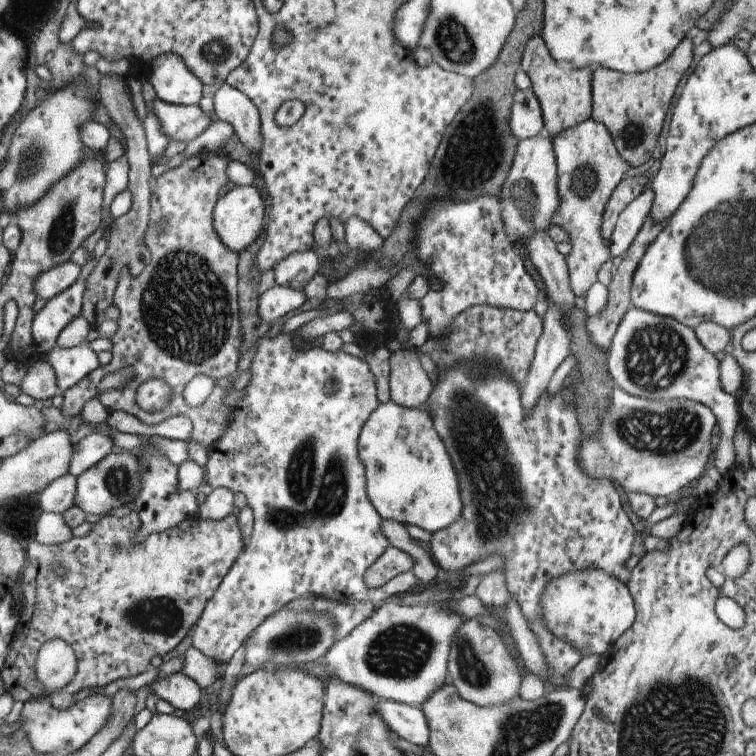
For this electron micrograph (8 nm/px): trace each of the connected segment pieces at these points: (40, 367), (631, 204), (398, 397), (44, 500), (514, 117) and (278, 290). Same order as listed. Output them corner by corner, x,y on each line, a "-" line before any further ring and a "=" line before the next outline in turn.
39,359
27,366
25,376
20,382
20,389
34,398
37,404
58,394
56,376
51,365
=
651,188
641,191
641,194
627,203
627,206
618,214
610,239
607,242
610,256
623,256
627,247
634,241
641,225
648,217
653,193
=
398,349
389,357
389,398
395,404
408,409
421,408
432,389
417,356
417,351
=
71,473
57,477
40,493
37,503
42,512
62,514
74,504
76,477
=
518,90
512,96
512,105
508,120
513,138
521,140
534,137
542,127
540,106
532,90
=
275,284
258,297
258,317
264,323
273,323
277,318
297,310
306,298
301,291

